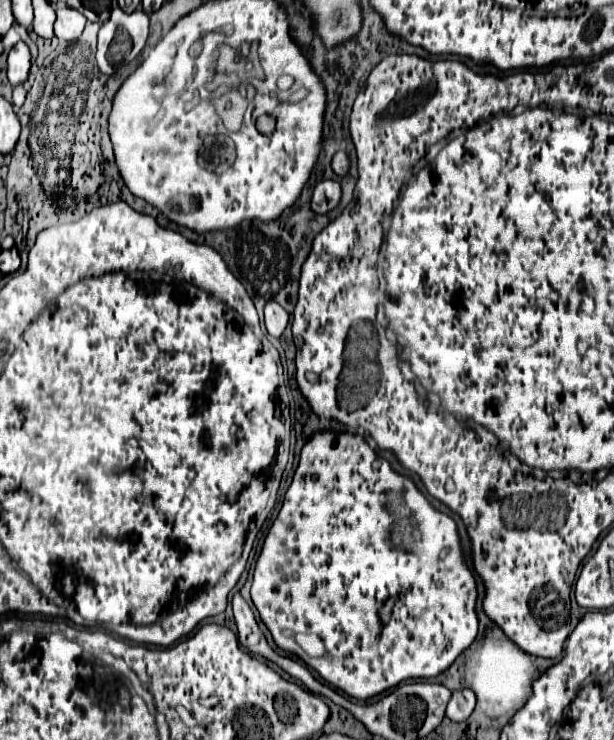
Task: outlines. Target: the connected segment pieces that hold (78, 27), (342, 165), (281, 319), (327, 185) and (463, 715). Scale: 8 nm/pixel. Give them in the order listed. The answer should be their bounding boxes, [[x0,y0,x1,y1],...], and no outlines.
[[55,5,85,43],[331,151,349,175],[265,301,289,337],[311,181,341,213],[447,687,475,721]]

